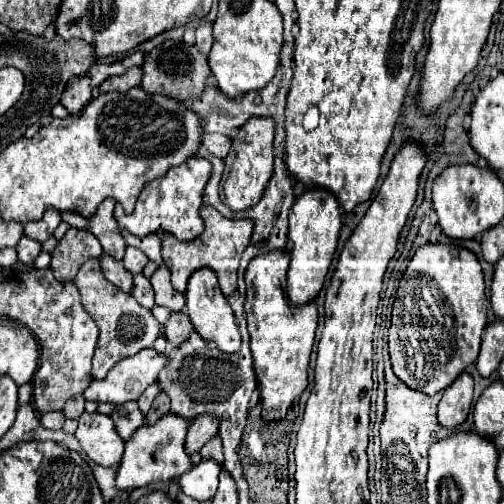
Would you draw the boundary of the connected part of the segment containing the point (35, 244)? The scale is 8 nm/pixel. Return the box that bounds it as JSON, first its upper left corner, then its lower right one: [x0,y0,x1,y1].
[17,235,43,265]

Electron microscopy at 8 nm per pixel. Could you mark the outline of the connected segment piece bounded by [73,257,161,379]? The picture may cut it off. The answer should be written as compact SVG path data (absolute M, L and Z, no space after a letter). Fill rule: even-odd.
M91 257L87 259L81 269L77 271L73 283L79 289L81 295L81 305L83 309L91 315L91 319L97 323L99 327L99 341L97 341L97 349L95 349L95 357L93 357L93 377L95 379L103 379L107 377L107 373L123 359L129 355L139 353L145 347L151 347L155 343L155 339L161 333L161 323L153 317L153 313L149 309L143 309L133 295L127 295L123 291L119 291L115 285L111 285L101 271L101 263L99 257Z

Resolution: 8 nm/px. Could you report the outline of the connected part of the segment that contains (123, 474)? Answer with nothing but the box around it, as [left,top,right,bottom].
[117,415,193,489]

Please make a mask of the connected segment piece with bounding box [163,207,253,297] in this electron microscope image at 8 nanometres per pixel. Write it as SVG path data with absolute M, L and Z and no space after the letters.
M201 207L201 219L205 223L205 229L197 239L189 243L181 243L171 233L163 235L163 261L169 267L171 283L179 293L185 291L187 279L197 267L209 267L217 273L223 295L229 297L237 289L237 267L239 267L241 253L249 245L249 239L253 233L253 221L251 219L227 219L215 207Z

